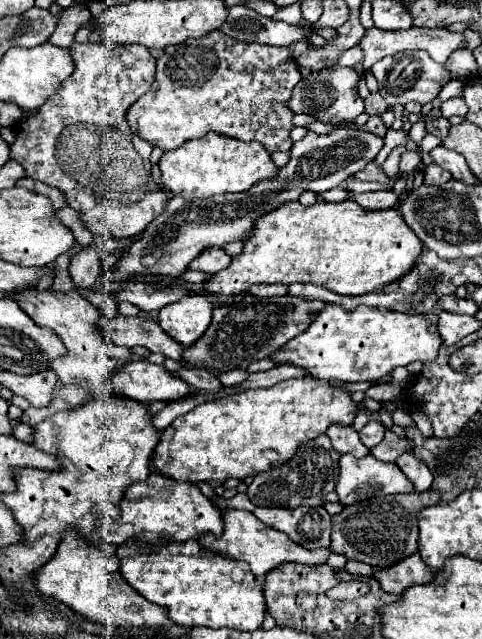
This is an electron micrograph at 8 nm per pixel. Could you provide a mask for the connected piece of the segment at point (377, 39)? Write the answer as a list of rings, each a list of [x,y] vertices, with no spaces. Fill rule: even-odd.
[[[378,27],[366,29],[364,37],[360,39],[358,47],[364,51],[364,71],[368,71],[376,61],[380,61],[386,55],[398,53],[398,51],[412,51],[412,49],[424,49],[436,63],[446,63],[448,55],[456,49],[460,49],[464,43],[462,33],[452,33],[446,29],[428,29],[428,27],[410,27],[404,31],[382,31]]]

